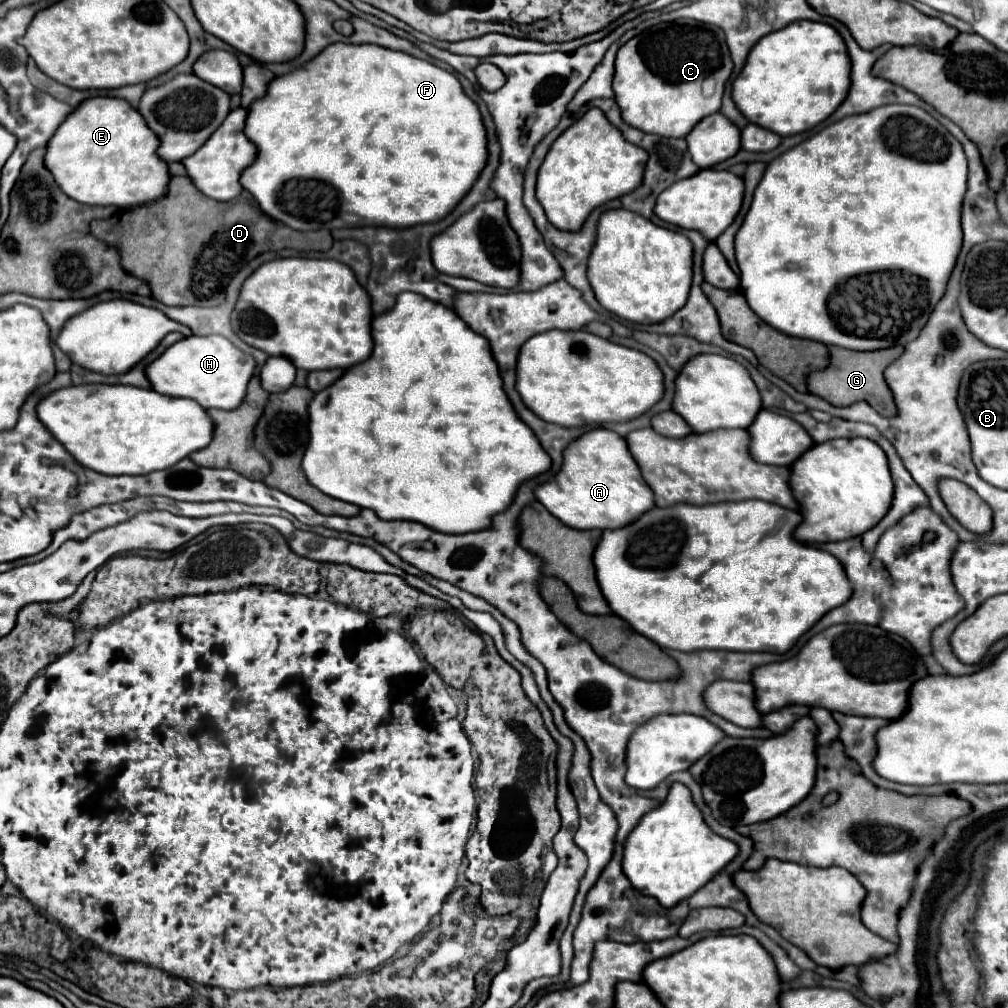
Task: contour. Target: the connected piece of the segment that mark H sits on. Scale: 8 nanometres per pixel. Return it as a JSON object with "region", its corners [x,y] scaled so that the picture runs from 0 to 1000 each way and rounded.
{"region":[[[189,332],[166,344],[164,350],[146,362],[144,372],[156,390],[191,396],[201,406],[235,406],[243,394],[243,384],[251,374],[251,368],[253,356],[237,348],[227,336],[219,332]]]}

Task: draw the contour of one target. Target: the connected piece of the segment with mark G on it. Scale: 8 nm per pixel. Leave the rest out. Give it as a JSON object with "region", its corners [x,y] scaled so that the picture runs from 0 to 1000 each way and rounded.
{"region":[[[820,344],[820,346],[822,346],[822,362],[814,368],[807,368],[801,372],[803,390],[813,392],[818,398],[832,404],[850,398],[860,398],[868,408],[872,408],[878,414],[890,410],[890,404],[886,400],[886,390],[878,380],[876,368],[886,356],[890,356],[890,352],[894,352],[896,344],[882,344],[870,348],[842,348],[836,344]]]}

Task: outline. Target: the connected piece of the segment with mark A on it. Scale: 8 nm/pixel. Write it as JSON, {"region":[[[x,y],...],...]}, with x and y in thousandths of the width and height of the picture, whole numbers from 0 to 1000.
{"region":[[[586,426],[578,430],[576,434],[568,436],[561,447],[559,447],[559,461],[553,471],[549,471],[545,477],[537,479],[531,485],[533,497],[557,519],[568,525],[612,525],[620,523],[620,519],[628,519],[636,507],[644,507],[648,503],[648,489],[644,483],[640,483],[640,477],[636,475],[636,467],[632,467],[632,459],[628,451],[624,451],[624,445],[620,443],[620,436],[604,426]]]}

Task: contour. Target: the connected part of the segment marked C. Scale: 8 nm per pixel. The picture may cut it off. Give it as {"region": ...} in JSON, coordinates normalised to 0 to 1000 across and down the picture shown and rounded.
{"region":[[[691,21],[654,23],[624,39],[612,51],[608,90],[616,116],[626,126],[660,136],[680,136],[699,114],[715,106],[727,61],[713,27]]]}

